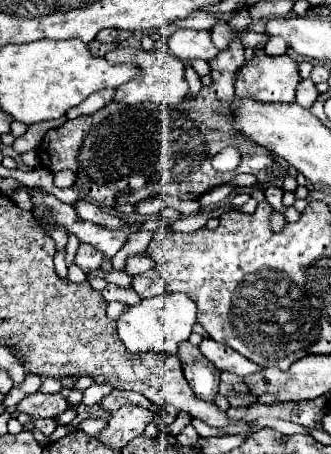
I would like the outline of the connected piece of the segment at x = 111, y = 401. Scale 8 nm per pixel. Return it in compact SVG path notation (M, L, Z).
M113 390L109 396L105 396L101 400L101 408L107 410L107 412L115 412L119 410L123 404L137 404L137 406L145 406L149 410L157 410L157 406L153 402L149 402L143 394L137 394L137 392L123 392L123 390Z

